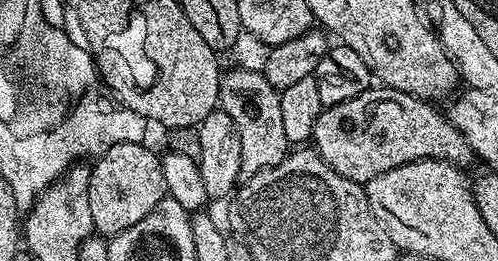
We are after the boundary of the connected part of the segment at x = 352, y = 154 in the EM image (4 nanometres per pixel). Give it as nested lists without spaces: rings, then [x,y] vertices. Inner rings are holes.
[[[373,85],[345,103],[326,106],[314,124],[312,144],[338,174],[366,185],[378,174],[421,158],[435,158],[460,167],[474,160],[468,140],[428,101],[387,86]]]

